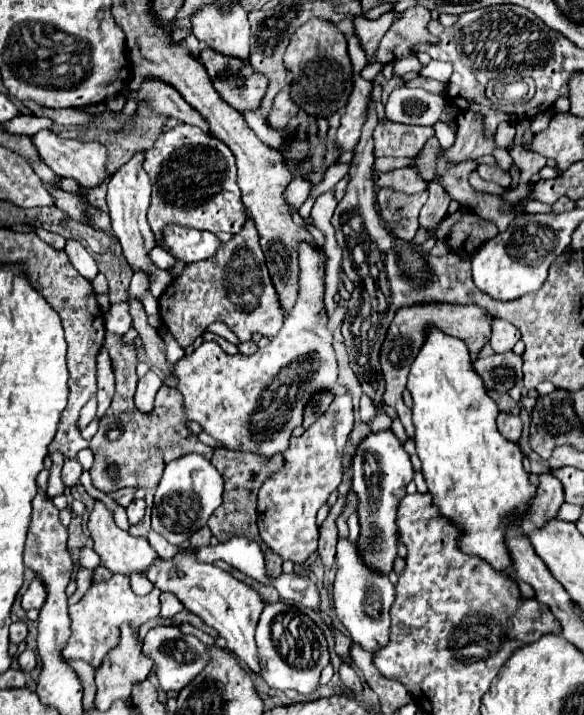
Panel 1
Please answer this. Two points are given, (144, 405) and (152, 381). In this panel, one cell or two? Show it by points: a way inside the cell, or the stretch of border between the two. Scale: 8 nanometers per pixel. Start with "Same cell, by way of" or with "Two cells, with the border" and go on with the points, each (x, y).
Same cell, by way of (149, 393)

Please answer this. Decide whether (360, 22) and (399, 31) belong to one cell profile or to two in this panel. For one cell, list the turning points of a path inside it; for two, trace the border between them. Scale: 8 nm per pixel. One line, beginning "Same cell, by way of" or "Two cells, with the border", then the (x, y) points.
Two cells, with the border (371, 60), (384, 34), (386, 34), (390, 26), (397, 19), (402, 17), (401, 13)

